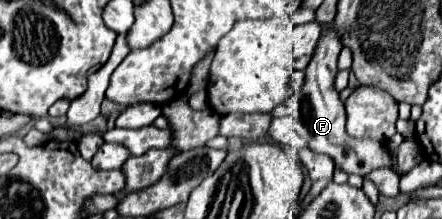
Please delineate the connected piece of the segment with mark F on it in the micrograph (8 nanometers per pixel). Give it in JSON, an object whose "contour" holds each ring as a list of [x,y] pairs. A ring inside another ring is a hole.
{"contour":[[[328,28],[326,34],[320,38],[320,42],[318,42],[318,46],[316,46],[316,52],[314,52],[314,58],[310,60],[310,64],[308,64],[308,68],[306,68],[304,86],[302,86],[298,92],[294,92],[292,98],[290,98],[294,130],[308,142],[308,148],[310,148],[310,150],[332,156],[332,160],[336,162],[336,168],[342,170],[342,172],[346,172],[346,174],[364,176],[364,174],[370,174],[372,170],[378,170],[378,168],[390,168],[390,170],[394,170],[396,174],[402,174],[402,172],[398,172],[398,168],[394,168],[392,150],[390,150],[386,144],[382,144],[382,142],[378,142],[378,140],[352,138],[352,136],[346,134],[346,128],[344,128],[344,102],[340,100],[340,92],[334,88],[334,76],[336,76],[336,72],[338,72],[336,60],[338,60],[340,50],[342,50],[340,38],[336,36],[336,32],[332,32],[332,28]]]}

